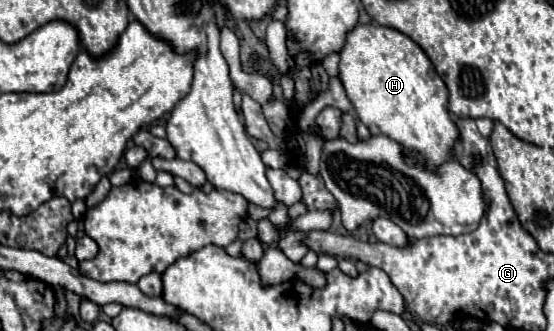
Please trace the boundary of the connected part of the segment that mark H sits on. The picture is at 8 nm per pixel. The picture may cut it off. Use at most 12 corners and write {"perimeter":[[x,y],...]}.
{"perimeter":[[357,25],[339,77],[371,135],[437,171],[461,139],[415,41]]}

